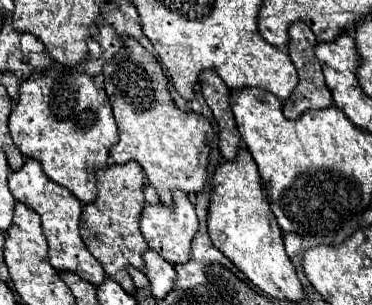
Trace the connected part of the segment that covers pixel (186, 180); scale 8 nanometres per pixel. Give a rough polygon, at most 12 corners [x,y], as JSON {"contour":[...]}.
{"contour":[[132,37],[104,65],[120,133],[162,205],[210,175],[202,115],[180,111],[158,59]]}

